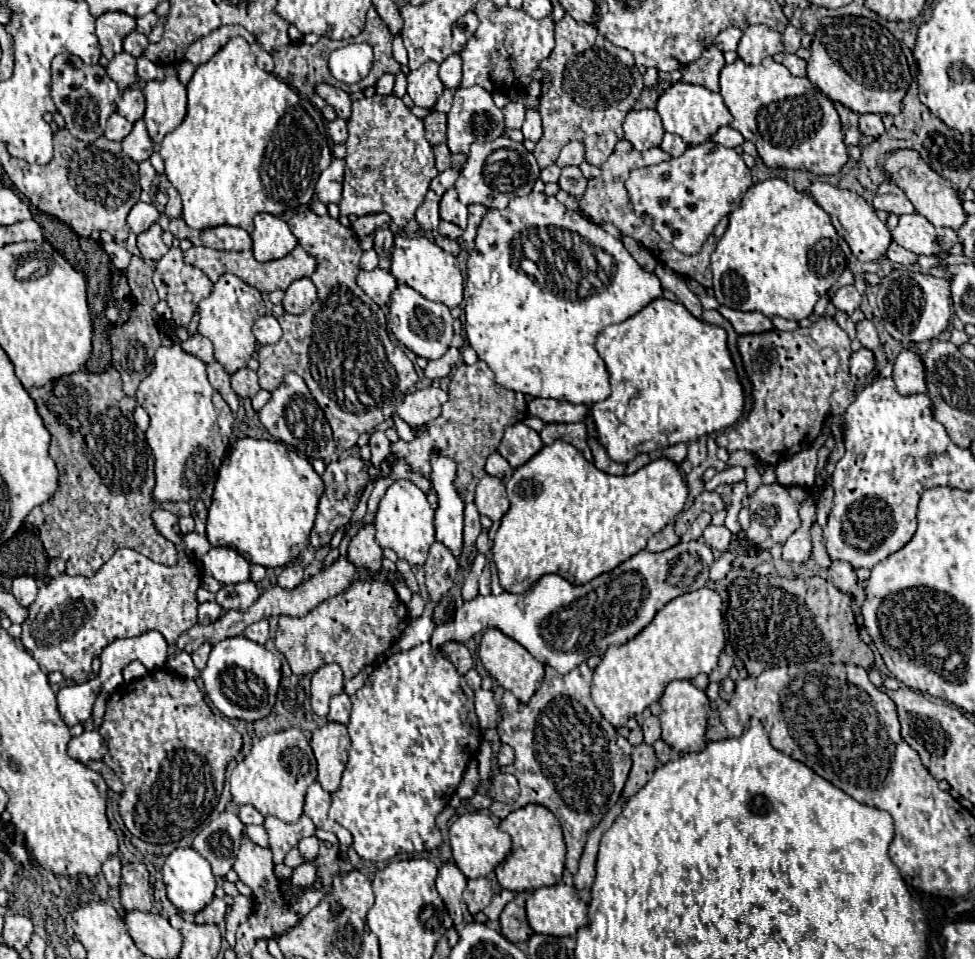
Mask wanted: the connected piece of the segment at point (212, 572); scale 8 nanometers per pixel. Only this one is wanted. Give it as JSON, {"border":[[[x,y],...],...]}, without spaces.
{"border":[[[210,548],[202,556],[206,576],[216,578],[220,584],[236,584],[250,578],[250,562],[232,548]]]}

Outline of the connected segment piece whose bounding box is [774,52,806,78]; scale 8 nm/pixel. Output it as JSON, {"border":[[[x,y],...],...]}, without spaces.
{"border":[[[782,52],[782,54],[776,54],[774,60],[782,66],[786,66],[794,76],[806,76],[806,62],[802,58],[798,58],[796,54],[788,54],[788,52]]]}

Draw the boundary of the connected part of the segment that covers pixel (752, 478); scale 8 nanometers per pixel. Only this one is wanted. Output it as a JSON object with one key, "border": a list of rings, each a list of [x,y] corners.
{"border":[[[750,466],[745,469],[745,482],[747,485],[747,493],[748,495],[753,494],[758,487],[762,484],[762,477],[758,473],[755,466]]]}

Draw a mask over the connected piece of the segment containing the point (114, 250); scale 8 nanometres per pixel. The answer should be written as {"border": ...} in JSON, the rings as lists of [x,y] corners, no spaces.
{"border":[[[100,242],[102,244],[102,248],[104,248],[104,252],[110,256],[110,260],[112,260],[112,264],[116,266],[116,268],[126,268],[128,266],[128,262],[130,262],[130,252],[124,248],[124,246],[120,246],[120,244],[116,244],[116,242]]]}

